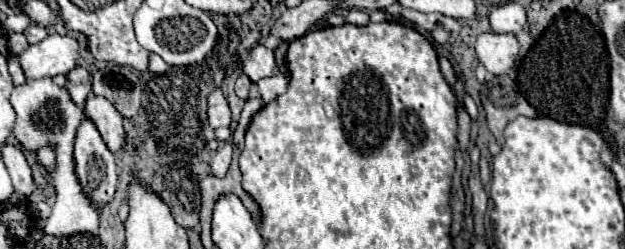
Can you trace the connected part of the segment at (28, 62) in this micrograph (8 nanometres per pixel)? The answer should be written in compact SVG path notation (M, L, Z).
M49 35L41 43L29 45L17 61L25 79L41 79L69 73L77 63L77 41L67 35Z

